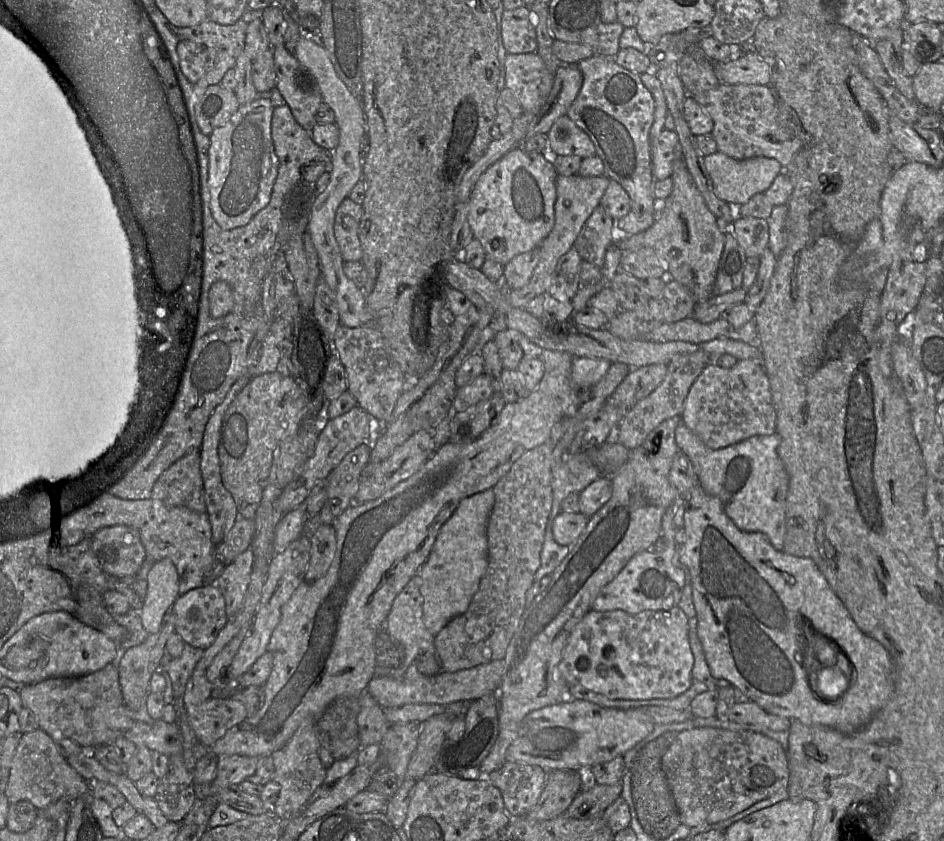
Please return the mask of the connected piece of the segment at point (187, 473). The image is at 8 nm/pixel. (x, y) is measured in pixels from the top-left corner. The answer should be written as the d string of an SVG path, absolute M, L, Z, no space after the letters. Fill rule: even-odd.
M194 450L172 464L154 484L152 498L168 506L186 507L206 513L200 450Z

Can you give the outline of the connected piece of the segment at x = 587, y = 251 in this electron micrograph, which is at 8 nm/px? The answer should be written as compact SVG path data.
M599 205L582 226L574 247L582 260L603 268L606 252L616 243L616 236L616 221Z

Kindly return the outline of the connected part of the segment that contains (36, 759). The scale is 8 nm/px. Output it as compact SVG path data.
M38 728L22 735L12 761L4 794L10 804L27 800L39 811L60 799L74 801L78 797L87 796L90 787L92 796L105 801L112 809L126 802L124 795L114 785L103 781L85 780L61 756L52 737Z

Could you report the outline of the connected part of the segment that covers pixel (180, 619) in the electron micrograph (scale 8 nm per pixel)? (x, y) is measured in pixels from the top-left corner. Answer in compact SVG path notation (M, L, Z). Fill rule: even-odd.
M211 582L179 595L171 610L175 615L175 632L187 644L196 648L210 647L229 620L223 593L216 583Z

